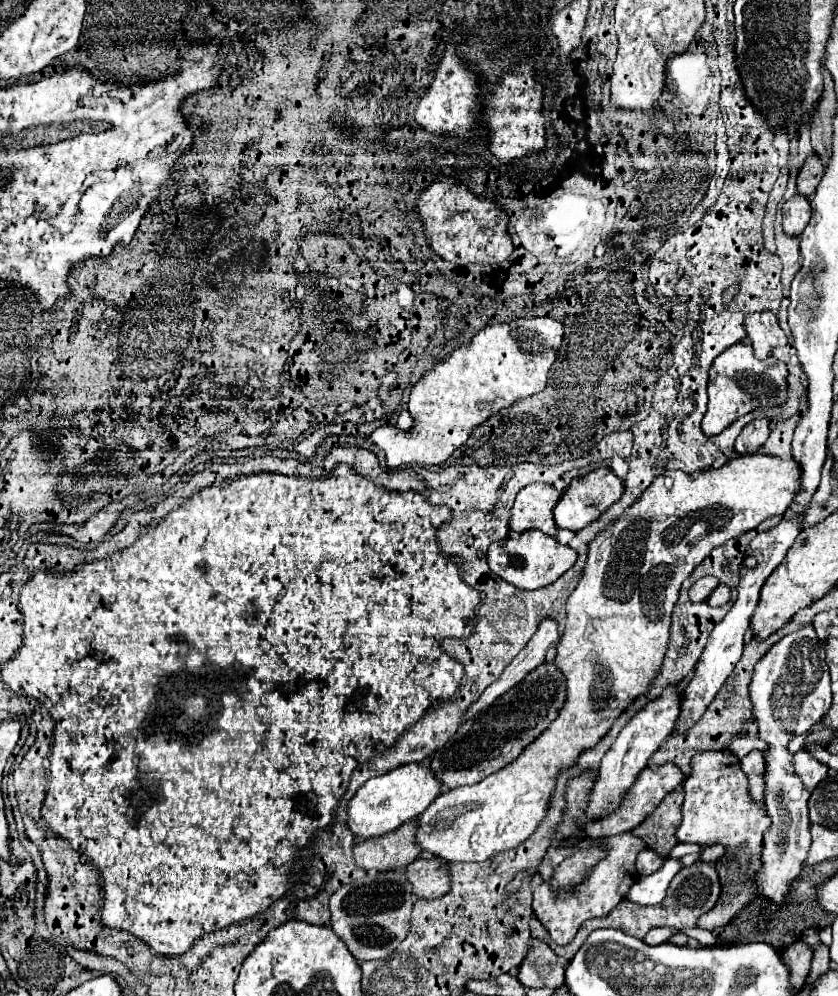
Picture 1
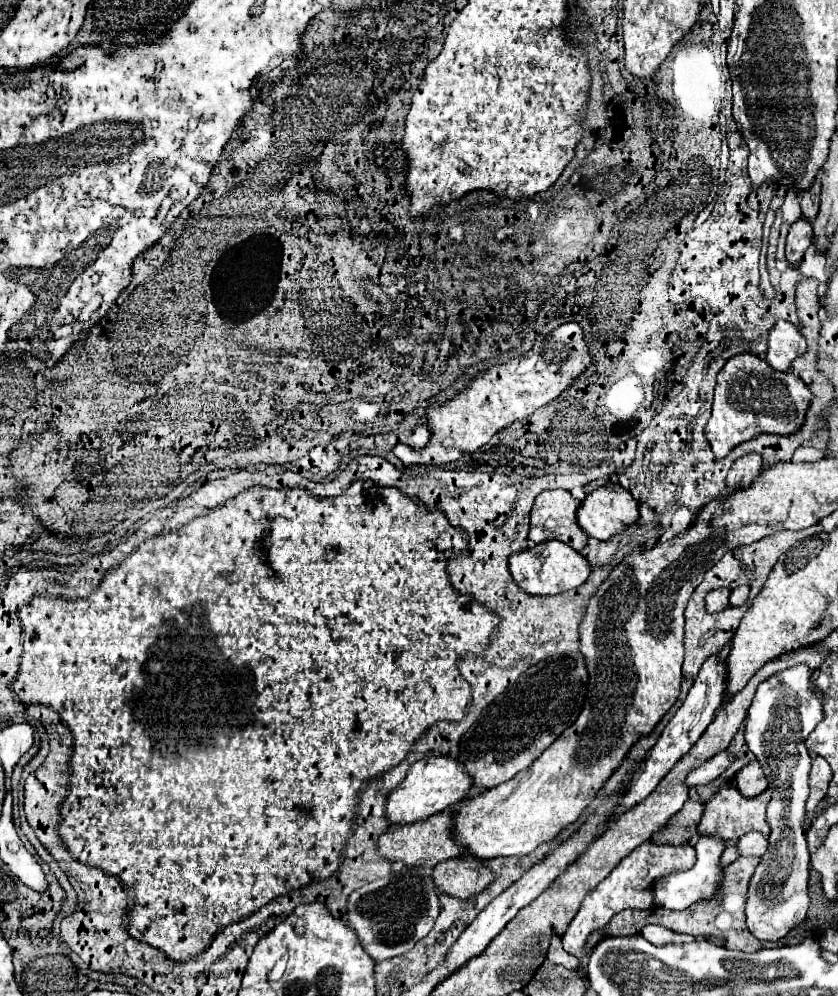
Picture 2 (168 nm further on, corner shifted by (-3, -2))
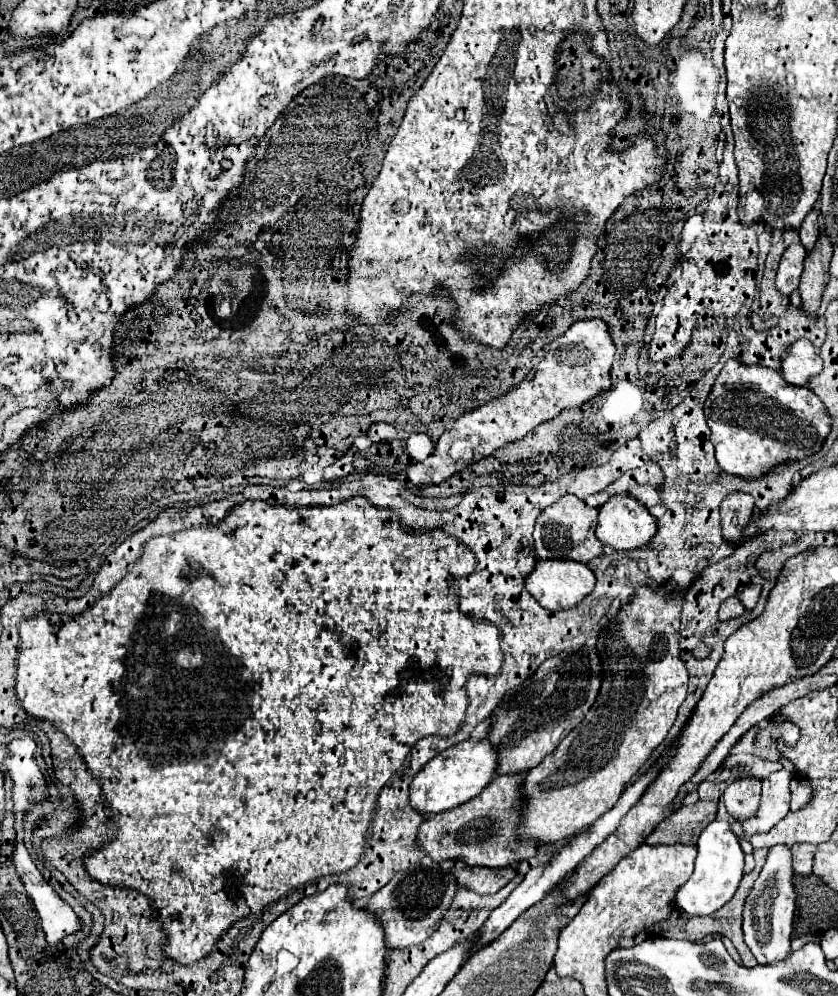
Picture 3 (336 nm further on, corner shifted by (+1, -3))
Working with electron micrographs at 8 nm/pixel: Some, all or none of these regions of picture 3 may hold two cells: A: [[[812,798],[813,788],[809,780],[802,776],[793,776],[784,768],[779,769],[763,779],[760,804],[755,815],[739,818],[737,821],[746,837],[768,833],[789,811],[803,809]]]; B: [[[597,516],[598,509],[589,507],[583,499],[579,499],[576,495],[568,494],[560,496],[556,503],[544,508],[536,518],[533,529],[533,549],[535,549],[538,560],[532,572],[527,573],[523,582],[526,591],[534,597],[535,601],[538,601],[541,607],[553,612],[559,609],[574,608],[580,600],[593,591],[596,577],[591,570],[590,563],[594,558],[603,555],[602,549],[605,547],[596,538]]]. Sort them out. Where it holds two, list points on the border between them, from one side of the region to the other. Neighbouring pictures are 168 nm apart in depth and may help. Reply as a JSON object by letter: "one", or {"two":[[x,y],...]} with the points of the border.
{"A":{"two":[[793,776],[788,787],[790,810]]},"B":{"two":[[538,559],[547,559],[549,557],[572,558],[589,564]]}}

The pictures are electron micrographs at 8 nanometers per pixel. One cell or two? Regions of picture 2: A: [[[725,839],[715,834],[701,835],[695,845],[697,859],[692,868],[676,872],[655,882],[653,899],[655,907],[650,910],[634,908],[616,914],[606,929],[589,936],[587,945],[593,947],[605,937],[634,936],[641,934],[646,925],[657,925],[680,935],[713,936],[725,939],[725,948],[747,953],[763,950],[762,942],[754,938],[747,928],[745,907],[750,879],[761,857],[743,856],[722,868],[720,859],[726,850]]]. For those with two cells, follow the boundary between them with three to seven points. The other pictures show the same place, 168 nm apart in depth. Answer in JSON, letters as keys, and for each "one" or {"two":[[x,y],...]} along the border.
{"A":{"two":[[724,868],[722,885],[710,900],[700,900],[689,907],[679,910],[655,906]]}}

